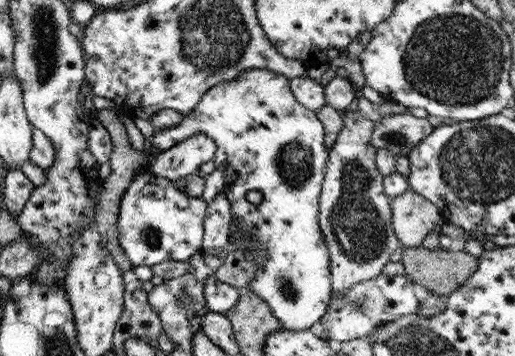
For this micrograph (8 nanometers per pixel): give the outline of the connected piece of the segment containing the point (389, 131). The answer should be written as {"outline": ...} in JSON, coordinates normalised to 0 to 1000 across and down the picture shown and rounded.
{"outline":[[[792,312],[757,320],[728,348],[720,407],[732,424],[757,424],[765,441],[783,435],[792,444],[804,413],[835,379],[843,360],[831,334],[800,326]]]}

